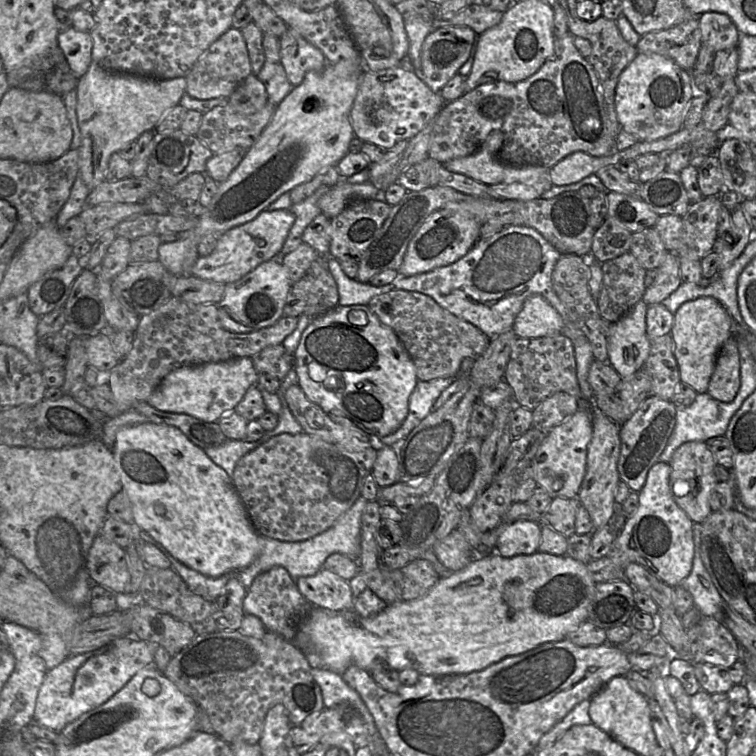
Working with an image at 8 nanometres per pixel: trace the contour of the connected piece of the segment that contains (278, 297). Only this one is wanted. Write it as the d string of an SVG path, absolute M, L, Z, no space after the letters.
M266 261L238 281L226 284L223 299L217 304L222 326L234 333L249 333L273 325L283 316L283 308L292 287L282 262Z

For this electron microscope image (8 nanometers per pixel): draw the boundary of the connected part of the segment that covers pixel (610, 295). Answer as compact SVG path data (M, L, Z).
M628 251L602 263L602 271L597 305L602 319L614 323L642 299L646 291L644 279L647 270Z

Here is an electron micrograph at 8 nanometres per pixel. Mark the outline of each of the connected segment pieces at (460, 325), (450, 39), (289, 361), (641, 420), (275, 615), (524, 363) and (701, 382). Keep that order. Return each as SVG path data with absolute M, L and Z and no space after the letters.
M389 291L373 297L368 306L397 334L413 360L420 381L454 377L464 358L476 359L490 343L490 338L475 325L453 315L421 292Z
M446 26L434 29L425 38L421 49L423 81L435 93L468 60L477 34L467 26Z
M282 344L267 346L251 357L258 374L267 373L282 381L294 367L294 357Z
M654 394L648 396L635 413L620 426L618 473L631 491L639 492L650 468L658 462L675 427L677 408L670 400Z
M274 566L259 574L248 589L243 602L245 614L258 617L269 632L276 633L288 641L294 639L300 622L313 606L301 594L296 581L282 566Z
M562 333L537 338L517 337L512 345L504 380L512 387L517 405L527 409L535 409L544 399L557 392L566 392L577 398L579 409L592 412L593 405L582 398L578 384L574 345Z
M711 296L687 301L674 314L670 334L674 341L674 357L679 368L680 379L698 394L707 392L718 353L732 335L732 325L733 321L726 309Z

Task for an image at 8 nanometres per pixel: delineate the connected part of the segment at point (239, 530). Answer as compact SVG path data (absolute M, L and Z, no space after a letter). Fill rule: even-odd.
M152 422L122 427L117 431L112 453L123 491L132 503L135 523L180 562L206 576L219 577L250 566L259 556L259 533L233 484L233 478L180 429ZM159 505L165 507L164 513L158 512Z

